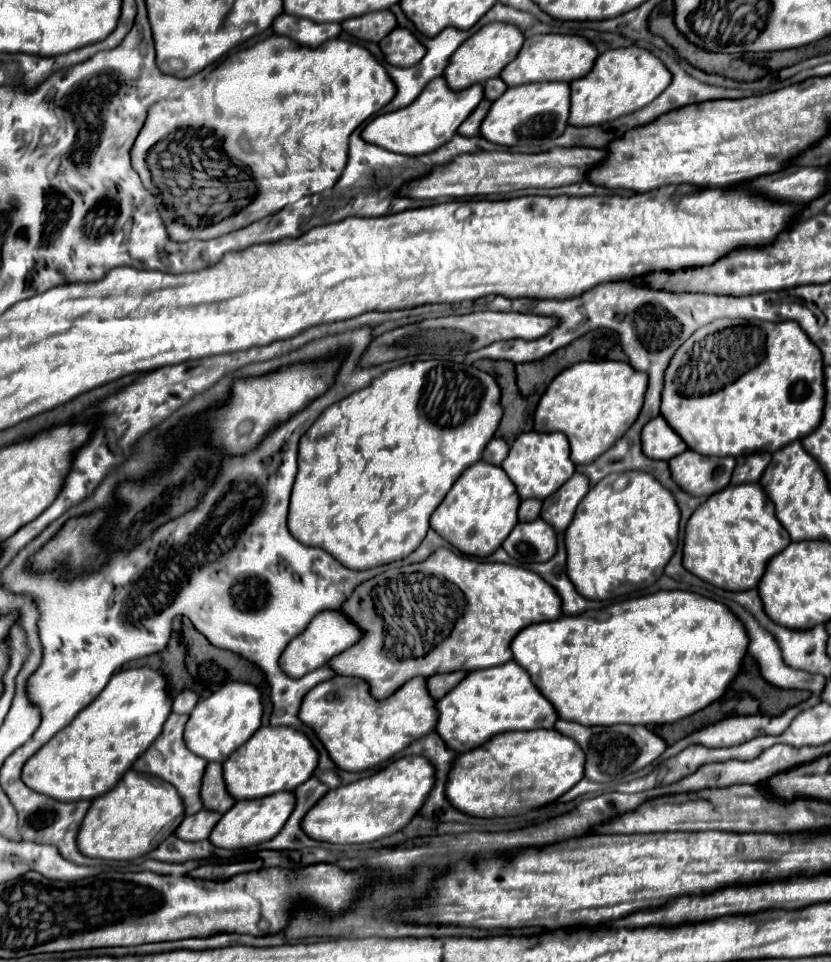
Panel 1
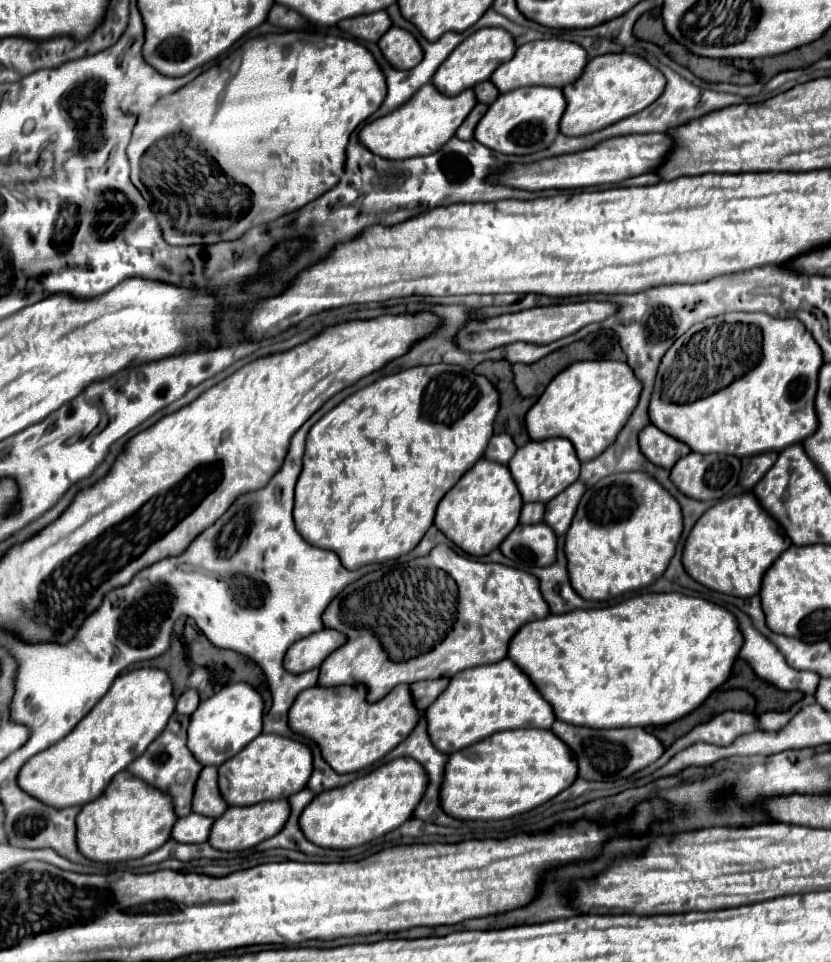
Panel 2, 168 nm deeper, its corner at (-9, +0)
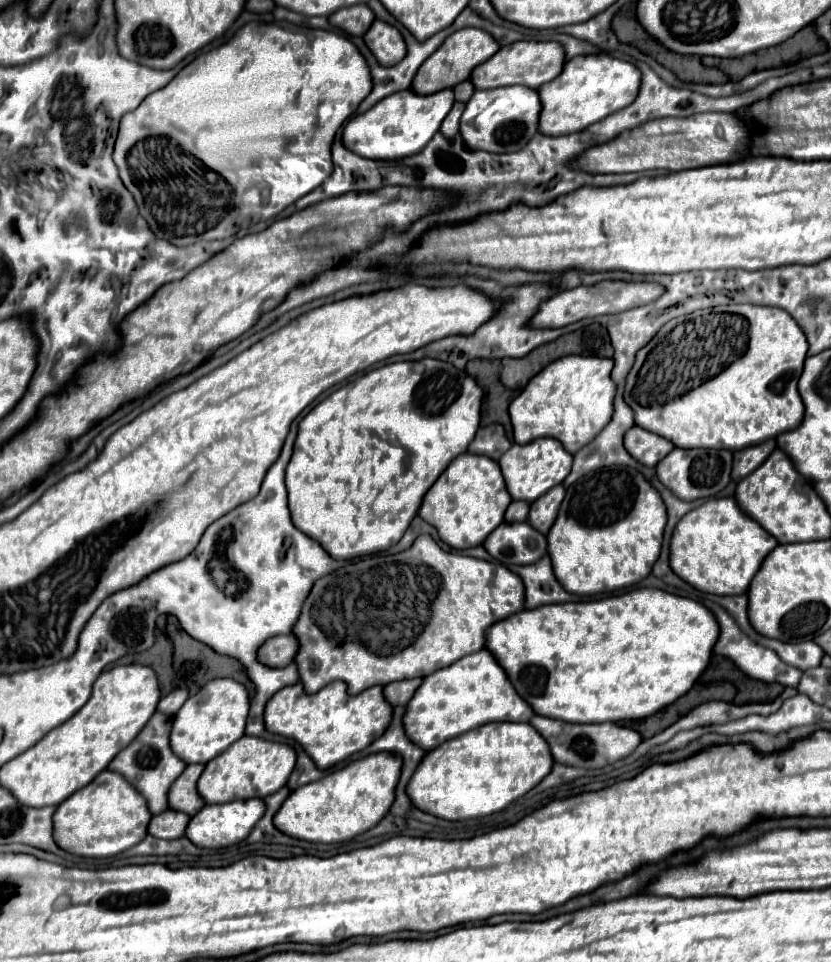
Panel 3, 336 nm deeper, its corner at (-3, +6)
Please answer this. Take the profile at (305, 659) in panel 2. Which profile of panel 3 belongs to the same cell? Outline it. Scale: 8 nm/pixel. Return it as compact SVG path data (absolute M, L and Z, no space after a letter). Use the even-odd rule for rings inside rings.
M277 635L271 637L261 649L259 649L259 661L271 667L287 667L293 663L295 653L299 653L297 643L299 639L295 635Z

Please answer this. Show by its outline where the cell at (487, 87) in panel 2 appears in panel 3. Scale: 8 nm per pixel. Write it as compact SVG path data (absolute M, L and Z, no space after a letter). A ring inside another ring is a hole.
M463 81L463 83L459 83L459 85L455 87L455 99L457 99L457 101L467 103L473 93L475 93L475 85L473 85L471 81Z

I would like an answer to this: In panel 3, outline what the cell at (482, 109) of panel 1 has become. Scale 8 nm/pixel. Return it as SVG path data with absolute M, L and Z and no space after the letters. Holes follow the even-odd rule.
M457 101L457 103L453 105L453 109L449 111L449 115L445 117L445 121L443 121L443 125L441 125L441 133L443 133L445 137L455 137L455 135L459 133L459 121L461 121L463 109L465 109L465 105L463 105L461 101Z

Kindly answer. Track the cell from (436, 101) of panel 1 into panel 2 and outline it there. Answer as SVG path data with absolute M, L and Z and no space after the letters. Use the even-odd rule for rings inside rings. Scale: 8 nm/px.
M427 83L425 87L421 87L421 91L417 91L407 103L397 107L393 113L367 123L359 131L359 143L383 159L409 159L431 155L439 151L455 135L457 127L463 123L471 109L473 89L461 91L455 97L447 97L441 95L431 83Z

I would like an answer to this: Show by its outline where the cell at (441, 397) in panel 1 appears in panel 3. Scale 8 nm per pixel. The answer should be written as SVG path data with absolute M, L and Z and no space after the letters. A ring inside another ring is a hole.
M435 359L393 363L393 365L375 369L371 373L367 373L365 377L359 377L353 383L349 383L349 385L341 387L339 391L331 393L317 407L313 407L303 417L303 421L299 423L299 435L295 439L293 457L289 461L287 477L285 477L287 491L289 491L289 511L291 511L293 525L299 531L307 533L311 539L319 541L333 559L365 557L365 555L373 555L373 553L379 553L379 551L387 551L389 547L397 545L399 539L403 537L403 533L407 531L409 523L417 517L425 493L431 489L431 485L437 481L437 477L447 469L447 465L455 457L465 453L469 443L473 441L473 437L479 429L481 403L483 403L483 389L477 385L477 381L471 375L463 375L463 379L461 379L461 371L455 369L455 365L451 365L447 361L435 361Z

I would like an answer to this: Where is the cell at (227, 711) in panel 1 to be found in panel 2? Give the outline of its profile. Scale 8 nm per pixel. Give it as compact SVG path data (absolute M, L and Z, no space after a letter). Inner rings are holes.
M247 683L225 685L219 693L199 703L197 711L189 717L187 729L187 749L201 765L219 767L233 755L237 755L247 743L251 743L261 733L263 719L263 699L261 695Z

